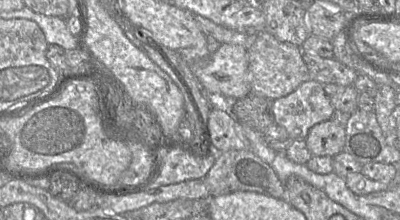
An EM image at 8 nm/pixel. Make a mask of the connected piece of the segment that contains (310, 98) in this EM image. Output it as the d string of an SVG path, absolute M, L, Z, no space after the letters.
M315 80L302 83L293 92L275 99L272 103L274 122L285 128L293 140L305 140L310 129L318 123L331 119L334 111L323 84Z

